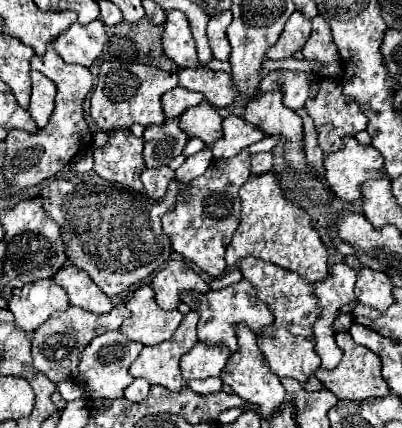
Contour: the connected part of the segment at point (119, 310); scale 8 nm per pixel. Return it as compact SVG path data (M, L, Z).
M72 305L66 311L58 311L56 315L52 315L52 319L48 319L48 323L40 325L32 335L34 367L38 371L42 371L52 383L60 383L60 381L66 381L66 379L76 379L78 363L80 363L80 355L82 355L84 347L94 337L98 337L106 331L118 329L124 319L126 319L126 307L124 305L118 305L110 313L104 313L104 315L88 313L88 311L84 311L80 307L72 307Z

